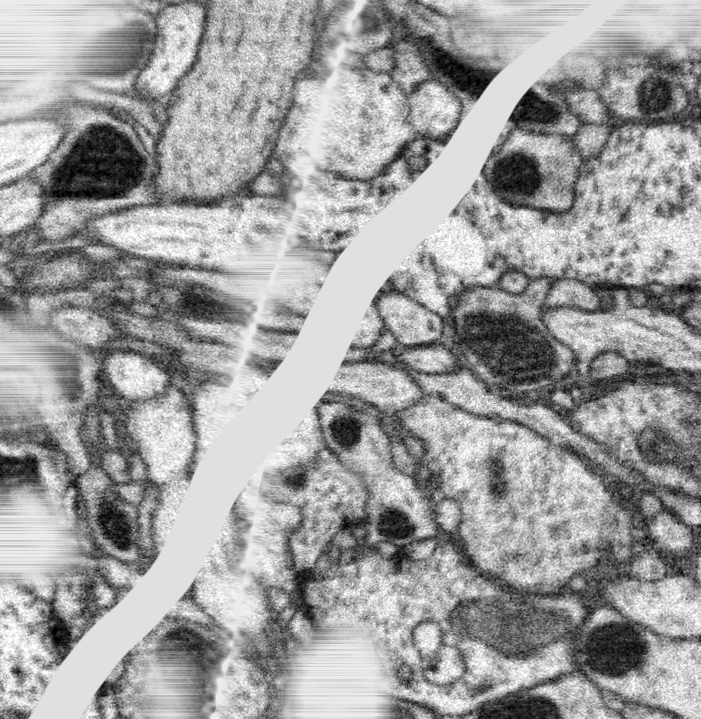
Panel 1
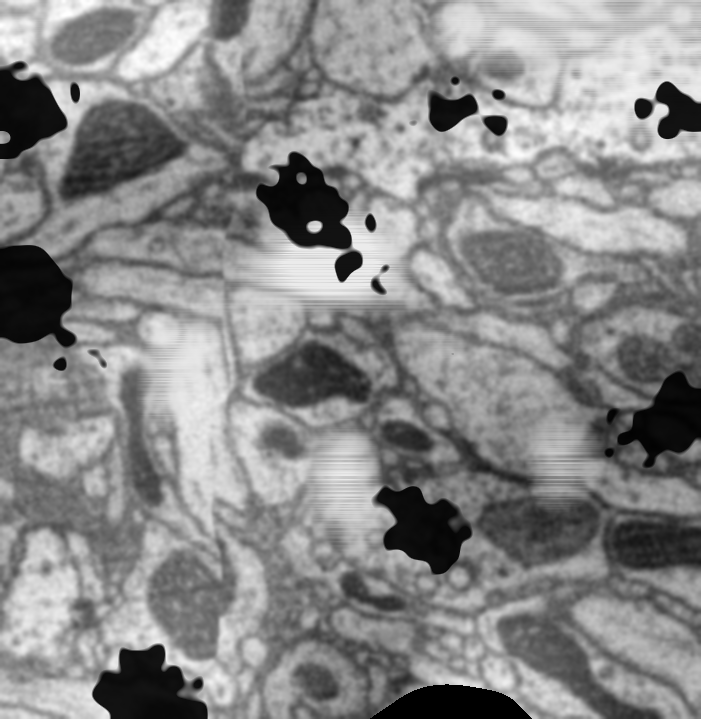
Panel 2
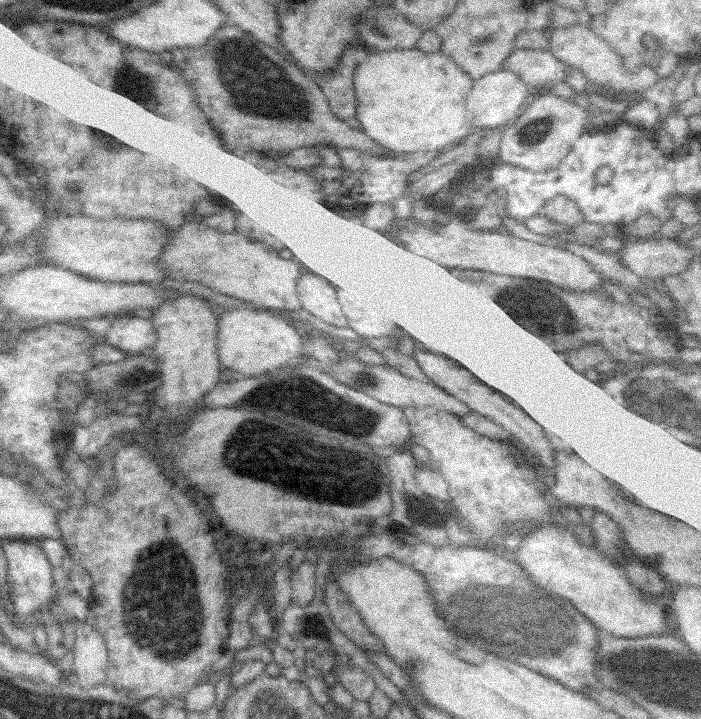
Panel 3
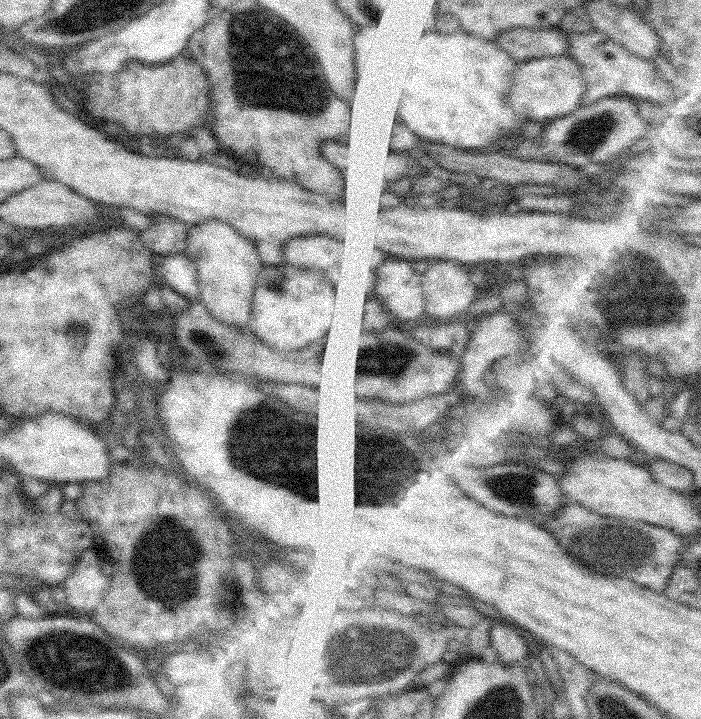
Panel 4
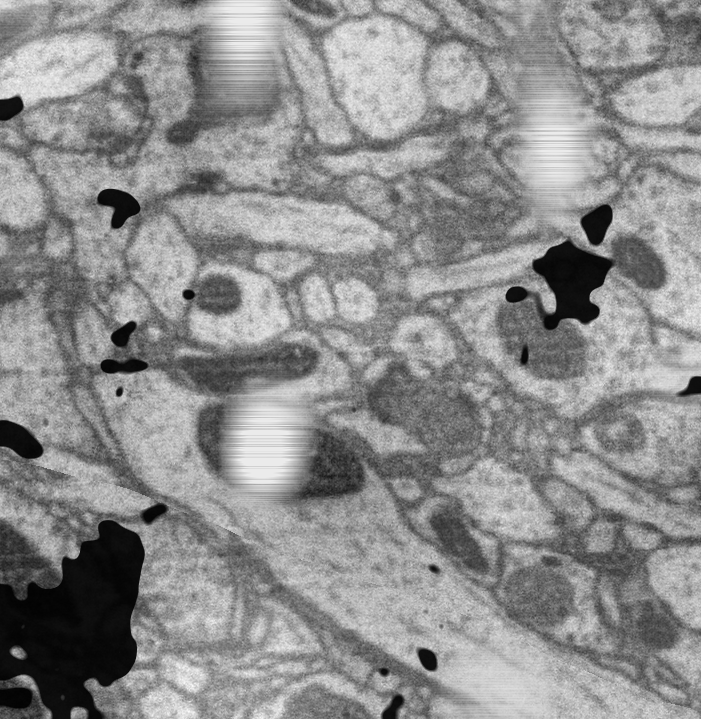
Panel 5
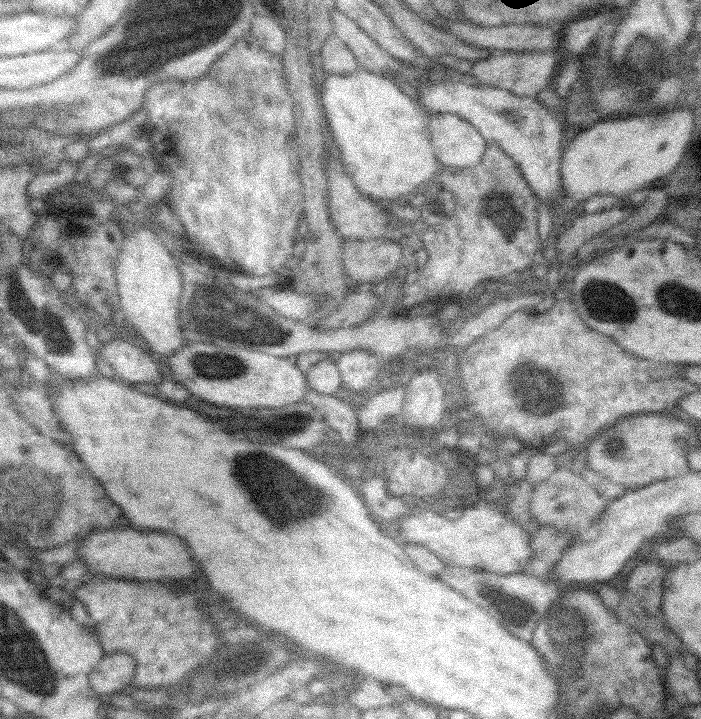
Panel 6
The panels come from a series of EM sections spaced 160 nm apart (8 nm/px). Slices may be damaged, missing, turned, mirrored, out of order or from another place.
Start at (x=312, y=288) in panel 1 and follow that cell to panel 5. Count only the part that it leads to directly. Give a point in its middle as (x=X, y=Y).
(x=318, y=302)

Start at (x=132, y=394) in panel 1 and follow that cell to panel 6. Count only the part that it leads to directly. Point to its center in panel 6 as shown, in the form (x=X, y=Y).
(x=132, y=363)

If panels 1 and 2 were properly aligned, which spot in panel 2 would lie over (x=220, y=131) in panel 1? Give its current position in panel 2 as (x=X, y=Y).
(x=252, y=48)

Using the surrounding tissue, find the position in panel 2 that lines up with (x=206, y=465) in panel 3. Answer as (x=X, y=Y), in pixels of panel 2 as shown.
(x=229, y=445)

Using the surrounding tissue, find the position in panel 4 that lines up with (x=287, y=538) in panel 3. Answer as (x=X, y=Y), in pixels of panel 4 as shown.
(x=307, y=532)

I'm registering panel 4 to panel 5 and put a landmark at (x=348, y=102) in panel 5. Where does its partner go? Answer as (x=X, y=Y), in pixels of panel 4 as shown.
(x=422, y=110)

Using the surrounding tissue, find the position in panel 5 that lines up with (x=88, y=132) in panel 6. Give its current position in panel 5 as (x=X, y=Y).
(x=94, y=81)

